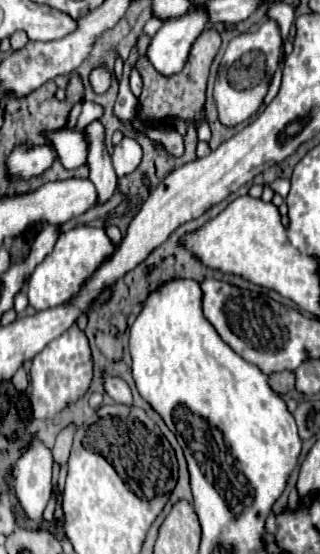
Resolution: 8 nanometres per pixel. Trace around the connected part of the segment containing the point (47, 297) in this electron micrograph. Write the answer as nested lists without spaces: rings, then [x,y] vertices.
[[[76,227],[70,231],[60,233],[54,251],[50,255],[46,255],[46,259],[34,269],[30,283],[28,283],[28,299],[30,305],[36,311],[44,311],[50,307],[58,307],[64,305],[66,301],[74,299],[82,285],[94,275],[94,271],[114,255],[114,243],[108,239],[106,231],[102,227]]]

